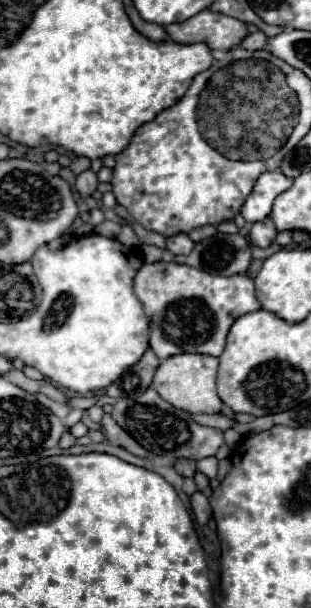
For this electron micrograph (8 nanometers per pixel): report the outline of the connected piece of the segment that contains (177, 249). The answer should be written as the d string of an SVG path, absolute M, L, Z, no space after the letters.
M180 233L180 235L166 239L166 249L172 255L188 255L194 249L194 243L190 241L190 237L186 233Z

